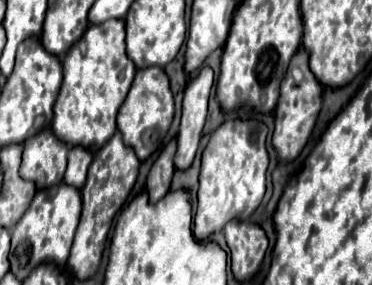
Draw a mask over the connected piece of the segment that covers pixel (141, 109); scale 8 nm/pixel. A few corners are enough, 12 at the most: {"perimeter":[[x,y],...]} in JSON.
{"perimeter":[[162,68],[136,72],[118,112],[144,162],[168,132],[174,96]]}

